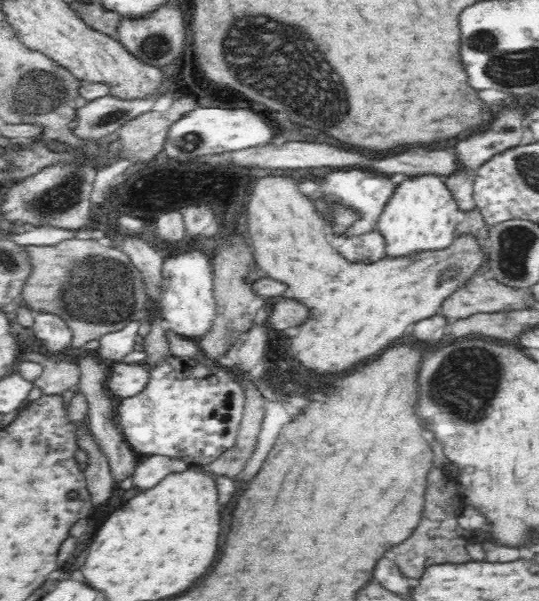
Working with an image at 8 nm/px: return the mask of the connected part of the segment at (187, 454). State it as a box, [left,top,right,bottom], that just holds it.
[114,361,246,464]

